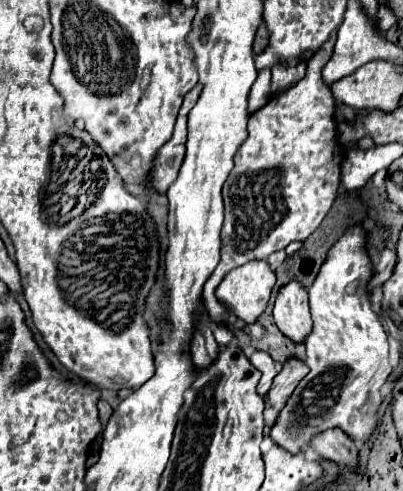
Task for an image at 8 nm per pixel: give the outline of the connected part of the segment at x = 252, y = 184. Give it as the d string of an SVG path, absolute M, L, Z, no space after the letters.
M337 30L331 32L329 40L319 48L319 52L307 62L305 78L291 86L289 90L273 96L269 104L265 104L257 114L249 118L247 124L247 140L239 146L233 162L233 172L223 186L225 200L225 222L221 230L221 262L215 272L209 276L203 288L203 304L209 312L213 324L231 326L227 308L215 298L215 288L237 266L243 266L251 260L265 260L269 254L277 250L285 250L295 240L307 240L309 234L323 222L331 204L335 202L341 188L341 160L343 150L337 144L337 126L333 120L335 100L321 80L321 70L329 62L333 54L333 44L337 38Z

